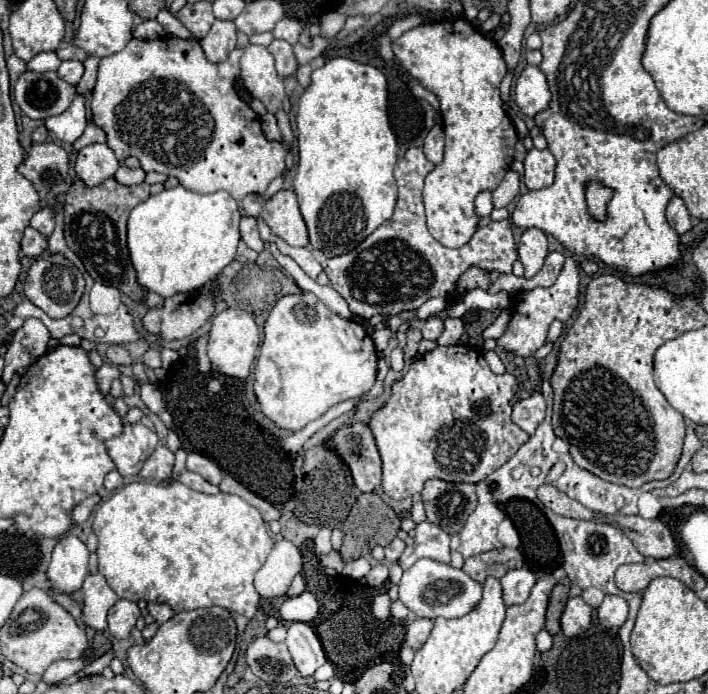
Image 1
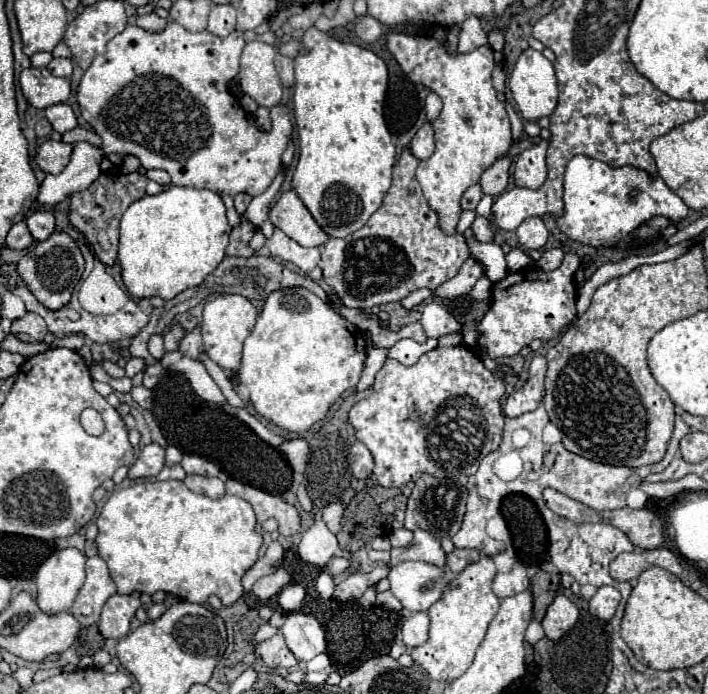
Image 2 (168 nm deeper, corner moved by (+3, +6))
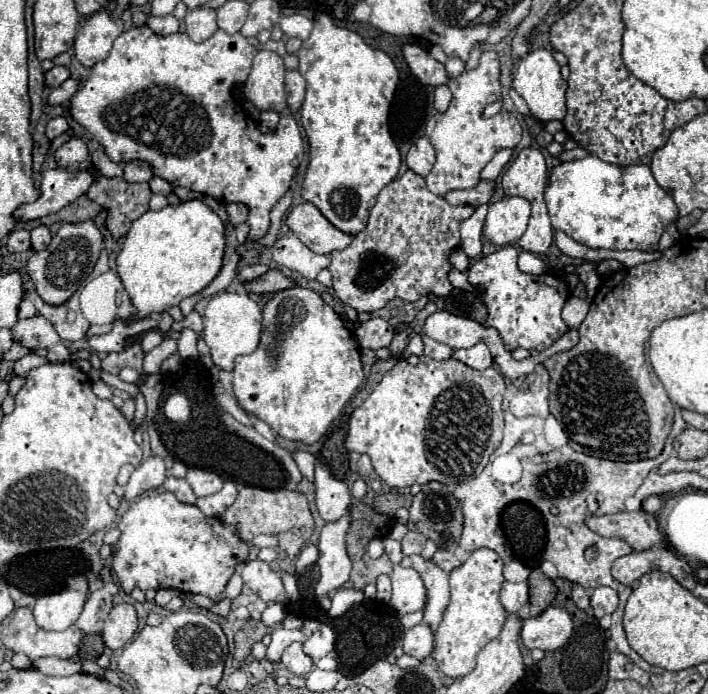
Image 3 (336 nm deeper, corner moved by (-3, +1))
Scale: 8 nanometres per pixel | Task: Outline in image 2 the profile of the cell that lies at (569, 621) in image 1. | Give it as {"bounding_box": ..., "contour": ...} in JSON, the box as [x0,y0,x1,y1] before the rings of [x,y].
{"bounding_box":[542,594,578,640],"contour":[[[558,594],[552,604],[546,610],[546,616],[542,620],[542,628],[546,632],[546,638],[558,640],[564,632],[568,632],[578,620],[578,608],[572,604],[564,594]]]}

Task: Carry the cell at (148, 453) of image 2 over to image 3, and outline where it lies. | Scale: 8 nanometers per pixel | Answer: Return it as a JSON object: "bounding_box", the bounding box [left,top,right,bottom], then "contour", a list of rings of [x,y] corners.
{"bounding_box":[124,457,166,501],"contour":[[[148,457],[146,461],[142,461],[136,471],[132,473],[128,485],[126,485],[126,493],[124,493],[124,499],[132,501],[136,499],[140,493],[148,491],[148,489],[156,489],[164,483],[166,479],[166,467],[164,467],[164,461],[162,457]]]}

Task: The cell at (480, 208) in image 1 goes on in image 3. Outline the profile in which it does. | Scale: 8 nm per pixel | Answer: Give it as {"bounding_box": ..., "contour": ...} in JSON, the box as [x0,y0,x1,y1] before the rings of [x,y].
{"bounding_box":[328,169,476,313],"contour":[[[408,169],[402,177],[394,179],[380,191],[378,201],[370,211],[368,227],[360,235],[356,235],[346,249],[330,253],[332,261],[328,271],[332,273],[334,279],[332,289],[336,297],[344,305],[356,309],[358,313],[372,313],[376,309],[382,309],[394,297],[414,303],[424,295],[434,295],[434,297],[450,295],[454,289],[452,283],[448,281],[448,273],[454,269],[450,263],[450,255],[460,247],[460,223],[466,221],[474,211],[476,211],[474,205],[450,207],[448,201],[432,195],[426,189],[424,177]]]}

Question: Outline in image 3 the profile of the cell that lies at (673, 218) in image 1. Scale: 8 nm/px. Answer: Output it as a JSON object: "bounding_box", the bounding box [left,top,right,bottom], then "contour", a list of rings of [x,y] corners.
{"bounding_box":[544,155,678,251],"contour":[[[594,155],[556,165],[544,197],[552,227],[592,249],[656,251],[660,235],[678,217],[674,199],[656,185],[648,165],[618,167]]]}

